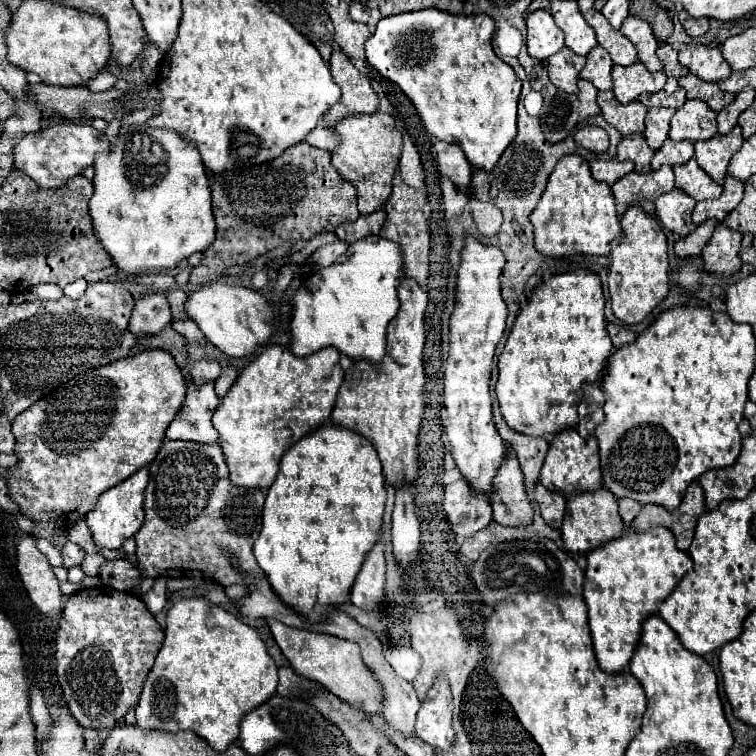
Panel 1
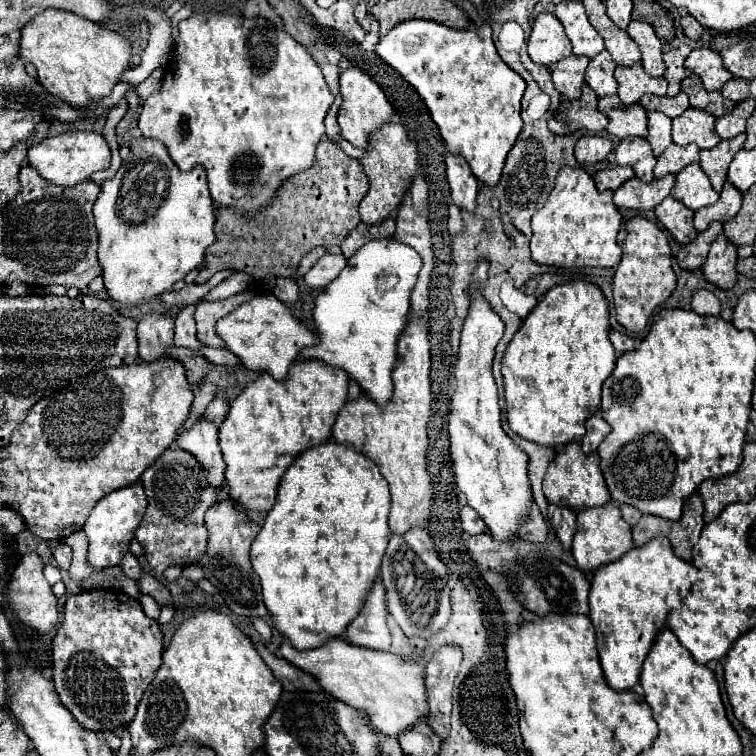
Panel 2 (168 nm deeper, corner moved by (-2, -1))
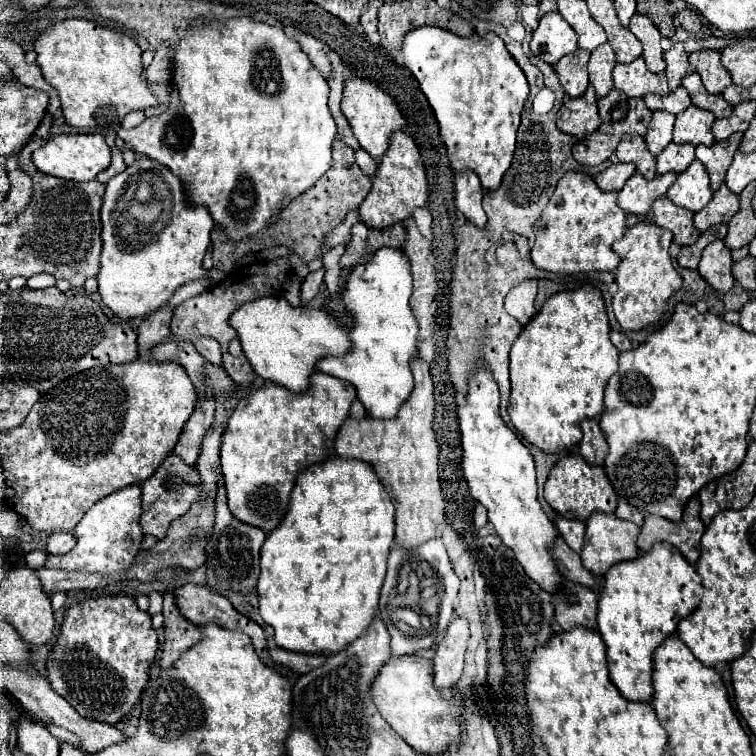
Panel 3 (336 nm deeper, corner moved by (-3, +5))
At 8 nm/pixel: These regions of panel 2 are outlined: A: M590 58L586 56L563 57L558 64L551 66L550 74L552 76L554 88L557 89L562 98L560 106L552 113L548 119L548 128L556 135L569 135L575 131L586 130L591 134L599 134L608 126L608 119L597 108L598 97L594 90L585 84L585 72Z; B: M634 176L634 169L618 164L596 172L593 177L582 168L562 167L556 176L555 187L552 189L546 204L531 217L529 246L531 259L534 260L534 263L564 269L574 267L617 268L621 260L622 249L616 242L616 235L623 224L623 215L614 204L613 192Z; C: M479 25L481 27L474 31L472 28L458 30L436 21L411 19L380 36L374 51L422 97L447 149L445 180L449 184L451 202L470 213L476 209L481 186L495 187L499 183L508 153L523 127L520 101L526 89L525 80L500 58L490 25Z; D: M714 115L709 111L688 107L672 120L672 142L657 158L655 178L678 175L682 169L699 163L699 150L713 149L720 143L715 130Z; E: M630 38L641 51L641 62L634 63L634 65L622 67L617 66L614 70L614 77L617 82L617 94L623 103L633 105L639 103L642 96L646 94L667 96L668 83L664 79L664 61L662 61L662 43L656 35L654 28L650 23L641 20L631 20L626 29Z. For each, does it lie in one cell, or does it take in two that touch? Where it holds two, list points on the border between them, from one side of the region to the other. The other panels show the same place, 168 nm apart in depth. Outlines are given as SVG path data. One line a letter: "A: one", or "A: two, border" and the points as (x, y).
A: two, border (585, 84), (577, 98), (562, 97)
B: two, border (593, 177), (593, 183), (599, 191), (609, 189), (612, 192)
C: two, border (447, 152), (461, 156), (471, 172), (482, 184)
D: two, border (673, 142), (683, 145), (692, 143), (699, 149)
E: two, border (641, 62), (641, 65), (648, 74), (662, 77)

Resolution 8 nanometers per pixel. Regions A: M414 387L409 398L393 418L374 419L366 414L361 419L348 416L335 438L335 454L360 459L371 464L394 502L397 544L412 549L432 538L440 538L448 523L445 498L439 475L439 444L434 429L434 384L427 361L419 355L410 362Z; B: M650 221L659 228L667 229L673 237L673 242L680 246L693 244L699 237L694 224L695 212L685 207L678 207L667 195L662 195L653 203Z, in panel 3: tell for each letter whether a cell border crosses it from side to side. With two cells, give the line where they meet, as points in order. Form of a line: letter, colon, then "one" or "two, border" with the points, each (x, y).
A: one
B: one

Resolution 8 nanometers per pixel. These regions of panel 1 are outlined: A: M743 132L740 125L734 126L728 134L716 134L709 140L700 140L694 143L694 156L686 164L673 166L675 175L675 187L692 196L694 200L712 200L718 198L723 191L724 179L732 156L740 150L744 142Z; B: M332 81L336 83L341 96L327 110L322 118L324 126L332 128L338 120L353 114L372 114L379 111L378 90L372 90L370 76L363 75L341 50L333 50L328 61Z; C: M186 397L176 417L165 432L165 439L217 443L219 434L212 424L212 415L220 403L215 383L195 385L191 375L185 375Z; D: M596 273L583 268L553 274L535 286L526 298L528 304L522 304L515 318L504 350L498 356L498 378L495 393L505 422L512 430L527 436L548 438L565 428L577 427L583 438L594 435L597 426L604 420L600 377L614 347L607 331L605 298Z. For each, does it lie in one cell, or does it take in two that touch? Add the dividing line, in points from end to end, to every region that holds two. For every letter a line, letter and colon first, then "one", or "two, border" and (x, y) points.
A: two, border (693, 156), (695, 161), (722, 185)
B: one
C: one
D: two, border (599, 381), (586, 382), (580, 388), (580, 397), (577, 404), (577, 426)

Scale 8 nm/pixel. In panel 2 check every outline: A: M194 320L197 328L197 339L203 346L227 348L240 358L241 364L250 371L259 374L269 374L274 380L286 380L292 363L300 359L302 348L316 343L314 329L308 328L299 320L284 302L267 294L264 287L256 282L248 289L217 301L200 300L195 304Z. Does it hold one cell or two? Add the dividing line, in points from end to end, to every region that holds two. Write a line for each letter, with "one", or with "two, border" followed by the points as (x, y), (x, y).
A: two, border (265, 293), (250, 297), (215, 324), (215, 330), (226, 347)

